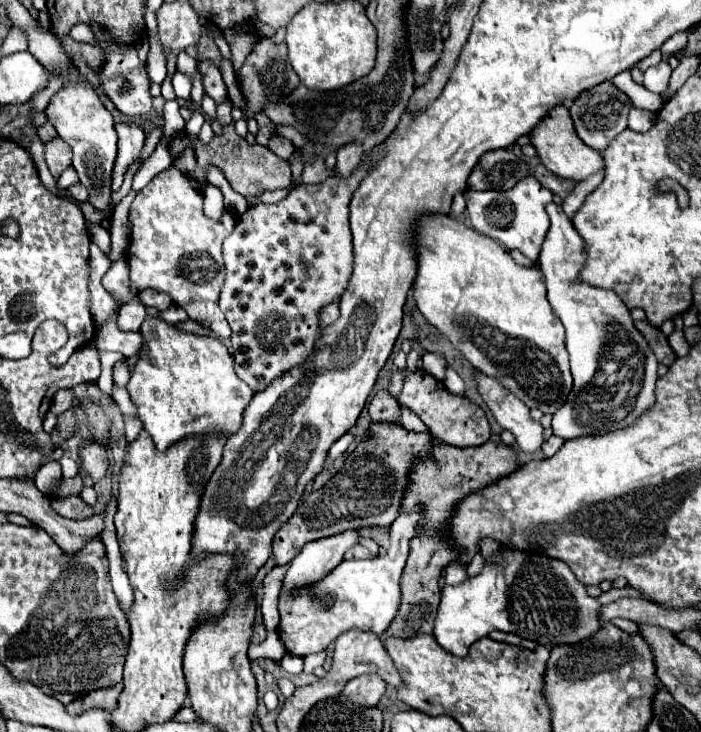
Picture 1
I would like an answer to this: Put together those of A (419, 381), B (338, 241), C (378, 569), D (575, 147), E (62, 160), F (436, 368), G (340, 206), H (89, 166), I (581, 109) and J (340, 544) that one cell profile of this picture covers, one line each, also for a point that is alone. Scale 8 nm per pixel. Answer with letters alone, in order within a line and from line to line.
A
B G
C
D
E
F
H
I
J

